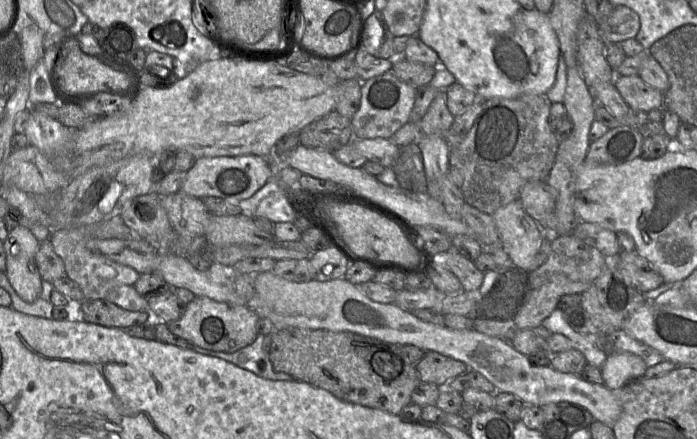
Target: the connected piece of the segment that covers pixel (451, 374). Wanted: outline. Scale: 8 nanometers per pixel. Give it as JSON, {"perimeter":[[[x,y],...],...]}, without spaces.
{"perimeter":[[[436,351],[425,352],[416,364],[416,369],[421,382],[433,383],[440,388],[446,387],[451,380],[469,371],[463,362]]]}

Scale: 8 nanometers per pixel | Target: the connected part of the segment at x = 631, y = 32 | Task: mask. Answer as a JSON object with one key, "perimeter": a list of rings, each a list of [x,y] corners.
{"perimeter":[[[624,5],[615,6],[607,21],[599,26],[604,41],[615,43],[620,43],[630,38],[636,38],[639,29],[639,15]]]}

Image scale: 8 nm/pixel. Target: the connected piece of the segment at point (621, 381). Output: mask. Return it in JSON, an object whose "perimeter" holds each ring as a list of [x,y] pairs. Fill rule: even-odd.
{"perimeter":[[[629,352],[607,355],[600,368],[603,384],[612,390],[619,390],[627,383],[644,377],[646,369],[642,358]]]}

